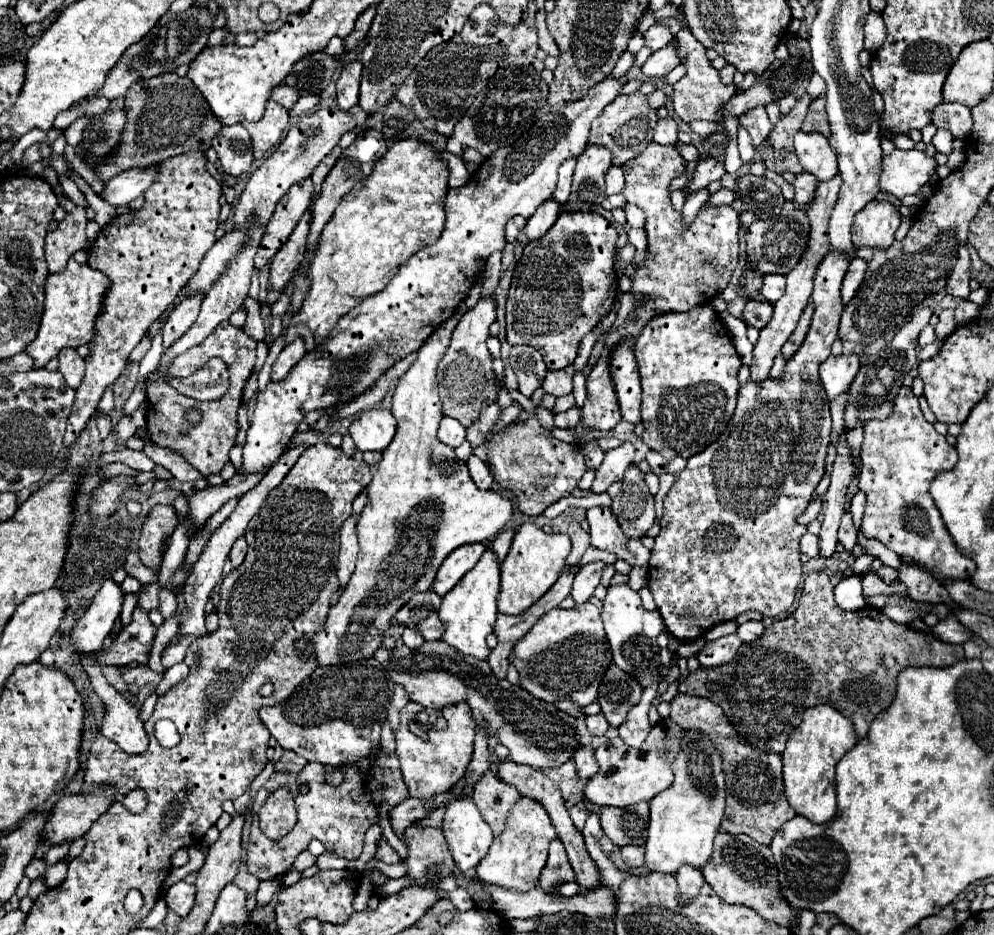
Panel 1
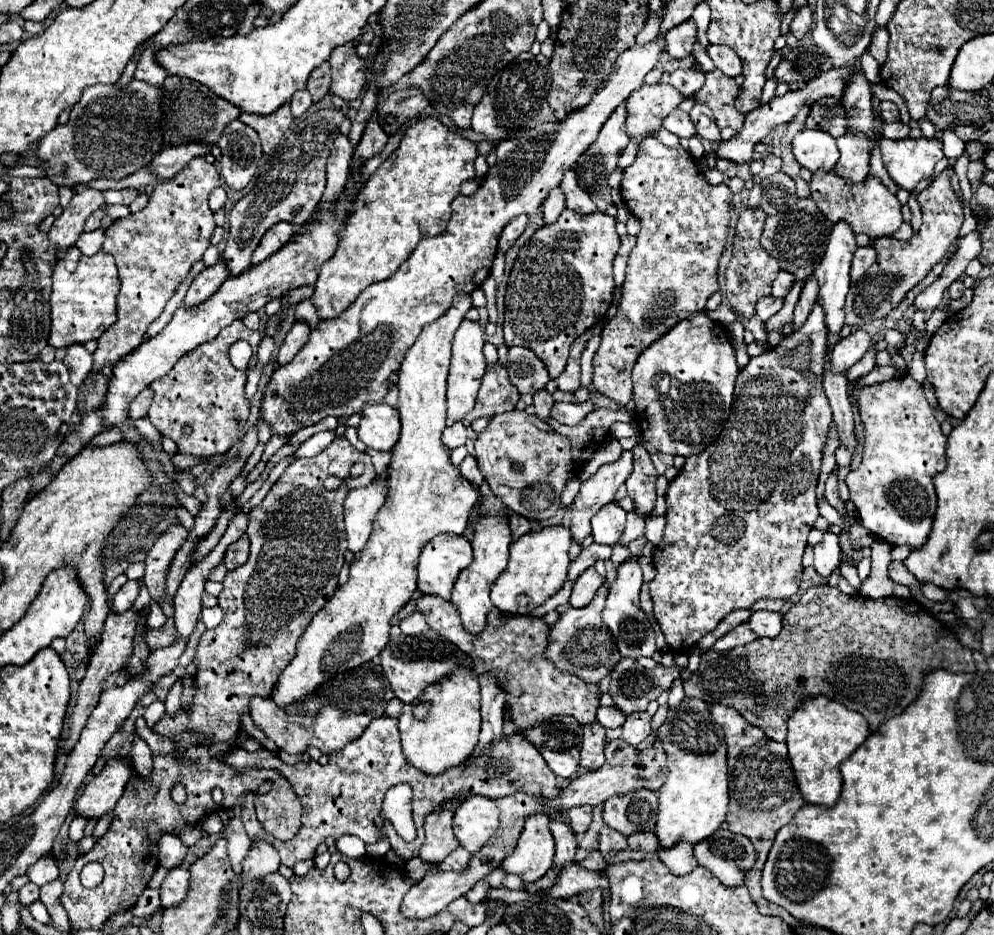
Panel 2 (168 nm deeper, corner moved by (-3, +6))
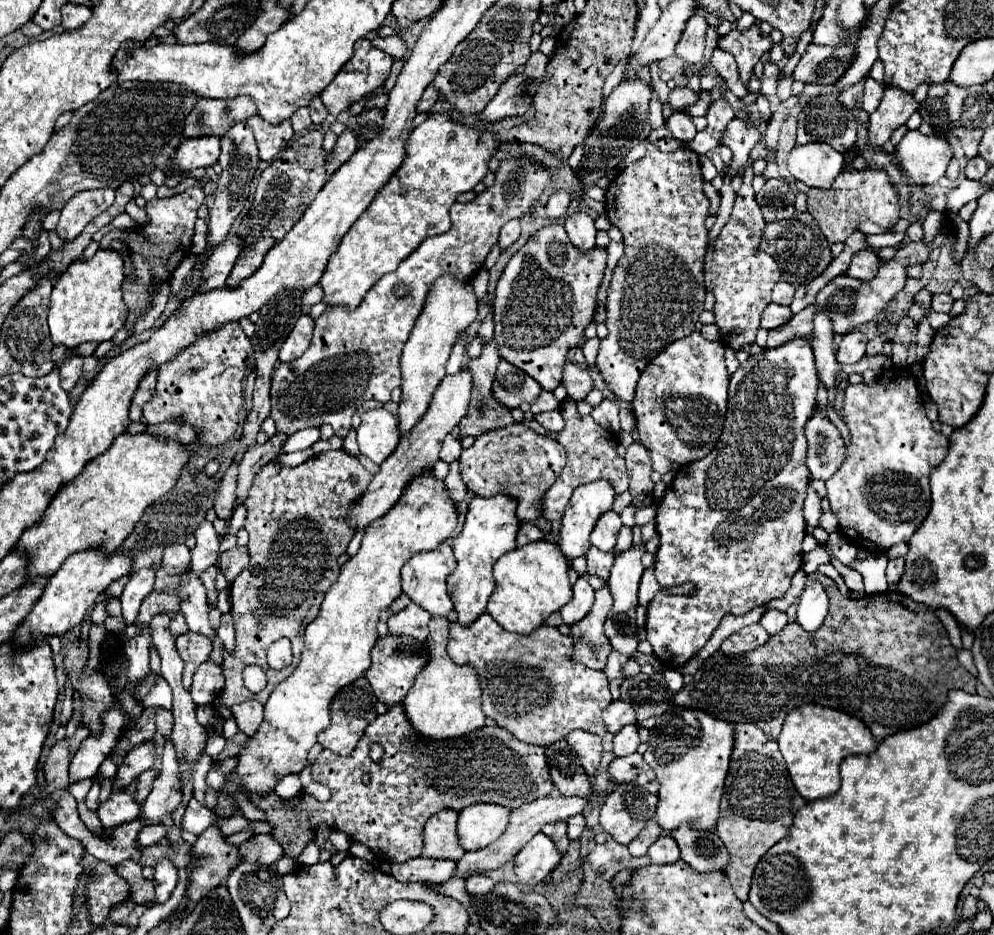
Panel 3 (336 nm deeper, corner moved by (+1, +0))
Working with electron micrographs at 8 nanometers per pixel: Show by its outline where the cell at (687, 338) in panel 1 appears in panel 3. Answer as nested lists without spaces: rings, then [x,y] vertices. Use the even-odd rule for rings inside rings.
[[[691,332],[669,344],[649,362],[631,402],[639,440],[649,452],[659,452],[683,466],[701,460],[713,450],[721,436],[727,410],[729,372],[723,354],[725,346],[721,342],[711,342],[701,332]]]

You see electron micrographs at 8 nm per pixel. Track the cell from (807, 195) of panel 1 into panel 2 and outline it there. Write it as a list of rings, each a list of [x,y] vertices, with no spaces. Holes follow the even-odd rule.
[[[815,172],[811,180],[811,200],[823,210],[831,224],[847,222],[855,234],[867,234],[869,238],[891,236],[903,222],[901,202],[897,196],[875,176],[867,176],[863,182],[845,182],[833,172]]]

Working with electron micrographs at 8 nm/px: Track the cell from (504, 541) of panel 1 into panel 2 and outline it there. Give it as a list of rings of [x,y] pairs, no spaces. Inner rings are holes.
[[[511,514],[511,518],[509,518],[509,526],[511,526],[511,534],[513,534],[513,540],[517,540],[517,538],[521,538],[521,536],[525,536],[525,534],[529,534],[531,532],[531,522],[527,520],[527,518],[523,518],[523,516],[519,516],[519,514]]]

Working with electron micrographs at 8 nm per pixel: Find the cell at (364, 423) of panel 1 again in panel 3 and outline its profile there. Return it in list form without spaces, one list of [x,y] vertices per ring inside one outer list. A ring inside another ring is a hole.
[[[385,408],[367,410],[361,416],[361,426],[357,428],[357,442],[361,454],[381,464],[399,444],[399,422]]]

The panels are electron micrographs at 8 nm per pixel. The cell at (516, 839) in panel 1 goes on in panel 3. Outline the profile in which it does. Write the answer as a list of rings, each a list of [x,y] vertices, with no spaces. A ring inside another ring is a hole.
[[[539,832],[515,856],[513,870],[519,884],[535,886],[541,884],[551,874],[551,870],[559,864],[559,860],[561,860],[561,852],[557,852],[551,838]]]

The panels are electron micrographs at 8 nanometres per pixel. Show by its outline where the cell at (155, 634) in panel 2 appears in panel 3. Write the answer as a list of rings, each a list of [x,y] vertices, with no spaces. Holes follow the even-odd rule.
[[[185,632],[185,634],[177,636],[175,644],[177,644],[179,656],[185,662],[183,682],[191,682],[191,676],[193,676],[195,668],[209,658],[211,642],[209,642],[207,636],[201,636],[201,634],[195,634],[195,632]]]

